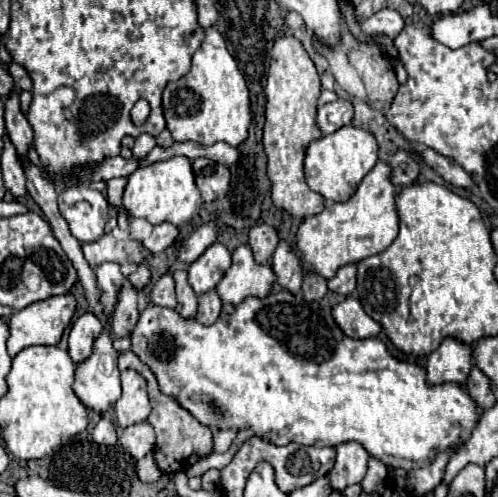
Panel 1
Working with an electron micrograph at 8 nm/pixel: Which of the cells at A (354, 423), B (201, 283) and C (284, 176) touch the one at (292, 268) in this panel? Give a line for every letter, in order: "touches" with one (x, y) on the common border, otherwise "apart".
A: touches (290, 291)
B: apart
C: apart

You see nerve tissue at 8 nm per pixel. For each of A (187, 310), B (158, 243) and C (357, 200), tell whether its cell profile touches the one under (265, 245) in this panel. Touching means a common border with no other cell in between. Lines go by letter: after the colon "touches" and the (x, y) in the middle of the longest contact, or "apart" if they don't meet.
A: apart
B: apart
C: apart

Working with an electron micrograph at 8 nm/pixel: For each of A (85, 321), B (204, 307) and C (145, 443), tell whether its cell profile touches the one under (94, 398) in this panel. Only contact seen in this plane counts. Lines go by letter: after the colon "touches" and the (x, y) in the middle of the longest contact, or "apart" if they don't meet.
A: touches (92, 347)
B: apart
C: apart

